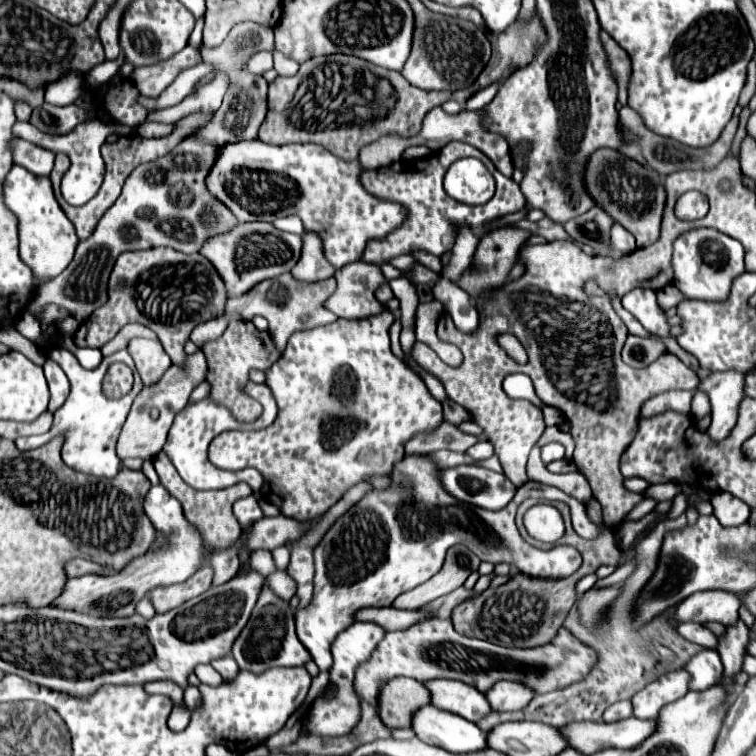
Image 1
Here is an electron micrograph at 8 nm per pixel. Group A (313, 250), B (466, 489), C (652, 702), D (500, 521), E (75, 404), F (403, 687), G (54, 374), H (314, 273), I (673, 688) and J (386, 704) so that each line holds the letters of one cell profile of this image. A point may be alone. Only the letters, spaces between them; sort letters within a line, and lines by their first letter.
A H
B
C I
D
E
F J
G

